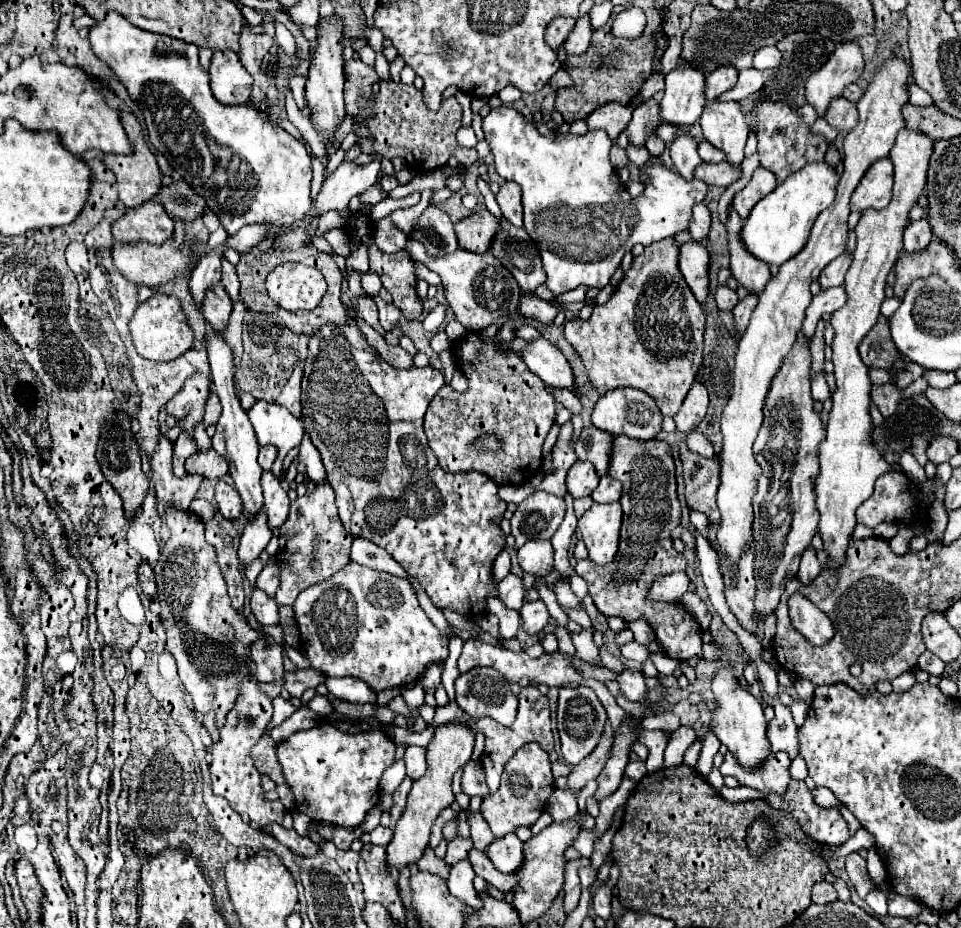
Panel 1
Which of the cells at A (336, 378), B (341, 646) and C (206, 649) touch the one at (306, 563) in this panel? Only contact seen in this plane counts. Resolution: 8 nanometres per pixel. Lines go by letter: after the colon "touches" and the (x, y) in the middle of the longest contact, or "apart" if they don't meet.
A: touches (337, 509)
B: touches (319, 582)
C: apart

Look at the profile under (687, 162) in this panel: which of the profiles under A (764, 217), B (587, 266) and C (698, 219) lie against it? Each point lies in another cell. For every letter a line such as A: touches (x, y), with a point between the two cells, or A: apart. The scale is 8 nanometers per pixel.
A: apart
B: touches (682, 177)
C: apart

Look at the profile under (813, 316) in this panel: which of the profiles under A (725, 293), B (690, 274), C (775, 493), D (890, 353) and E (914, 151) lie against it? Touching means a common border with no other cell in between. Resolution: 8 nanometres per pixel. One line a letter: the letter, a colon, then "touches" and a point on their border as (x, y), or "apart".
A: apart
B: apart
C: touches (804, 339)
D: apart
E: touches (845, 300)

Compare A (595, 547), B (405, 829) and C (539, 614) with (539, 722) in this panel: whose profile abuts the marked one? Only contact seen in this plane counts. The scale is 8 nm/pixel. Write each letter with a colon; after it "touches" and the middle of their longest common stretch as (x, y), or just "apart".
A: apart
B: touches (470, 727)
C: apart

